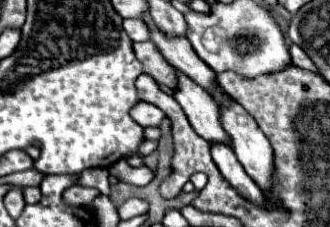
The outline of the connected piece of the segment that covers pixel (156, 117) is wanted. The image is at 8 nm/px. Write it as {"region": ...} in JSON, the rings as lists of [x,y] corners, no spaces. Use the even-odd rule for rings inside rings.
{"region":[[[138,102],[132,110],[130,116],[140,124],[140,126],[158,126],[164,120],[164,114],[160,108],[146,104],[146,102]]]}

